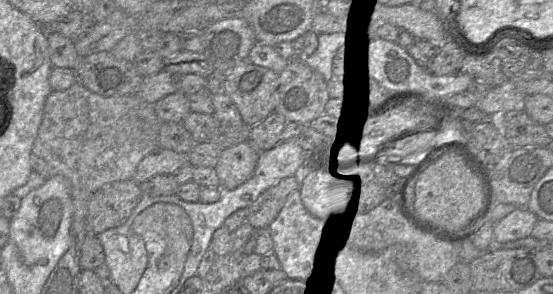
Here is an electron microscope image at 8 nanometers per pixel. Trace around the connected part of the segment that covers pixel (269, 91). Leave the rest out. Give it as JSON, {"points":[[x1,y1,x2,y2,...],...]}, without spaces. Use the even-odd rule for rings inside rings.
{"points":[[242,61,224,73,224,93,237,107,243,123,253,127,276,111,279,73]]}

